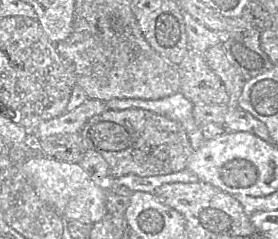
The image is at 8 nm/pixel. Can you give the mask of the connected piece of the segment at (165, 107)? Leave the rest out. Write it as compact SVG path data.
M180 92L156 100L112 99L106 103L107 109L143 109L178 122L186 131L194 151L202 146L204 139L201 126L198 126L193 118L193 107L194 104Z

